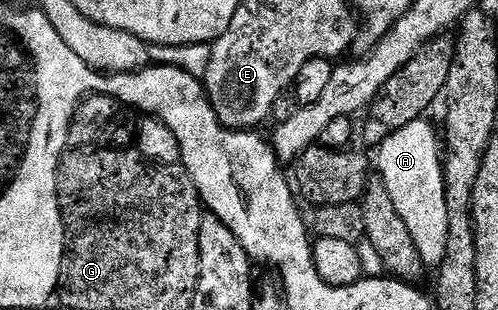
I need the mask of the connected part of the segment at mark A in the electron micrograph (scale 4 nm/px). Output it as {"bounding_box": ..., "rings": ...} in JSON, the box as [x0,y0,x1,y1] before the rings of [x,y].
{"bounding_box":[375,119,450,267],"rings":[[[428,119],[415,121],[410,123],[410,127],[402,127],[402,131],[394,131],[394,135],[381,143],[375,153],[380,164],[378,175],[386,183],[386,191],[390,191],[390,199],[394,199],[398,215],[402,215],[406,228],[410,230],[414,247],[418,247],[418,255],[422,255],[422,263],[426,267],[440,266],[446,259],[446,235],[450,231],[450,223],[446,211],[442,141],[438,129]]]}

